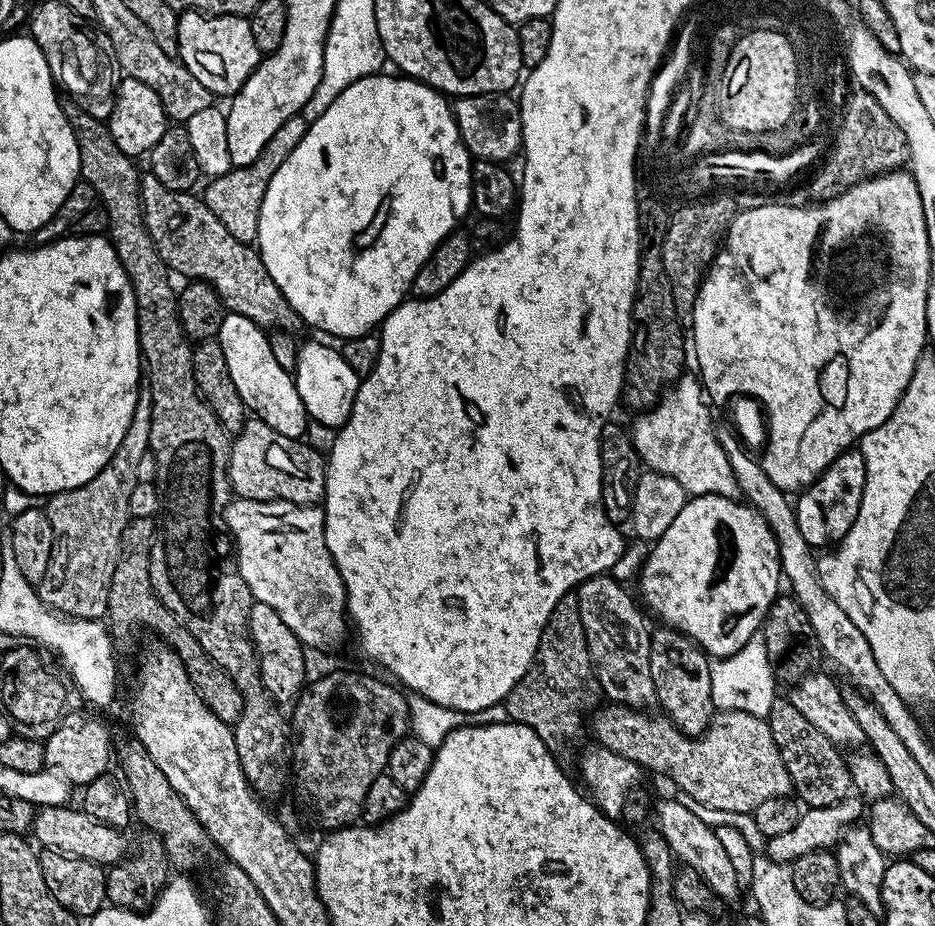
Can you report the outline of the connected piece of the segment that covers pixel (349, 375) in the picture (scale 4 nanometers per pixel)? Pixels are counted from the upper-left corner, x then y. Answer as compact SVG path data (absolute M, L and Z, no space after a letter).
M312 340L309 344L299 345L300 353L296 359L294 379L298 398L308 411L309 421L316 421L324 426L341 429L354 410L354 398L360 389L361 377L350 370L343 351L331 348L328 344L319 344Z

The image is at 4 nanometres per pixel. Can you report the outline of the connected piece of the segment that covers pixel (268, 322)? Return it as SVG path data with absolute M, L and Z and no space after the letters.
M148 174L140 182L140 200L145 228L169 270L175 275L177 272L188 276L184 278L189 281L206 281L233 316L250 318L250 322L265 330L299 333L300 315L286 302L274 278L270 278L259 251L252 244L238 242L238 238L214 218L214 210L210 210L199 195L170 190Z

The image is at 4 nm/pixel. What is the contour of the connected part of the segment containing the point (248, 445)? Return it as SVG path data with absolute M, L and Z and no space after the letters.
M255 418L245 419L243 428L235 433L228 454L228 480L232 491L242 500L285 500L294 504L319 505L324 499L328 466L319 450L312 448L303 439L286 438L278 434L266 422Z

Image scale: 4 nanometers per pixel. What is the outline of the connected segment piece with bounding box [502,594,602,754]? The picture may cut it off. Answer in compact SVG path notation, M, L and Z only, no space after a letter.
M569 594L560 599L558 606L554 606L526 674L522 674L520 681L512 687L502 703L508 712L509 721L530 726L530 730L542 738L544 745L553 754L561 754L583 728L585 731L586 714L601 703L600 699L600 683L592 670L578 598Z

